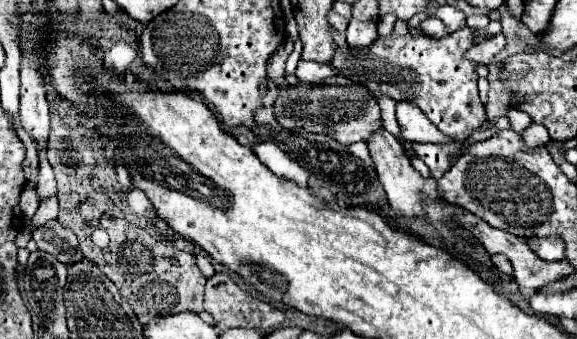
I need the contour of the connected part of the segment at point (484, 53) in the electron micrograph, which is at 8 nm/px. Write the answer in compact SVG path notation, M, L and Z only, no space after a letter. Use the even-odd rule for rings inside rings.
M497 34L491 40L487 40L483 44L477 44L475 48L471 48L467 52L467 58L471 58L471 60L481 62L481 64L487 66L487 62L491 62L495 58L495 54L499 54L503 48L505 48L505 36Z

